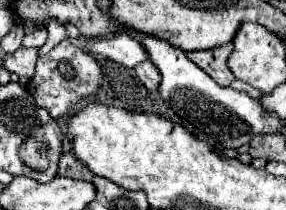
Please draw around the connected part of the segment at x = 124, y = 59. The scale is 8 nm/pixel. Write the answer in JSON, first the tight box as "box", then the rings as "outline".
{"box":[88,34,148,68],"outline":[[[116,34],[112,38],[108,36],[108,38],[94,38],[94,40],[90,38],[88,48],[92,54],[102,54],[128,68],[134,68],[148,60],[148,52],[144,50],[144,46],[128,34]]]}

